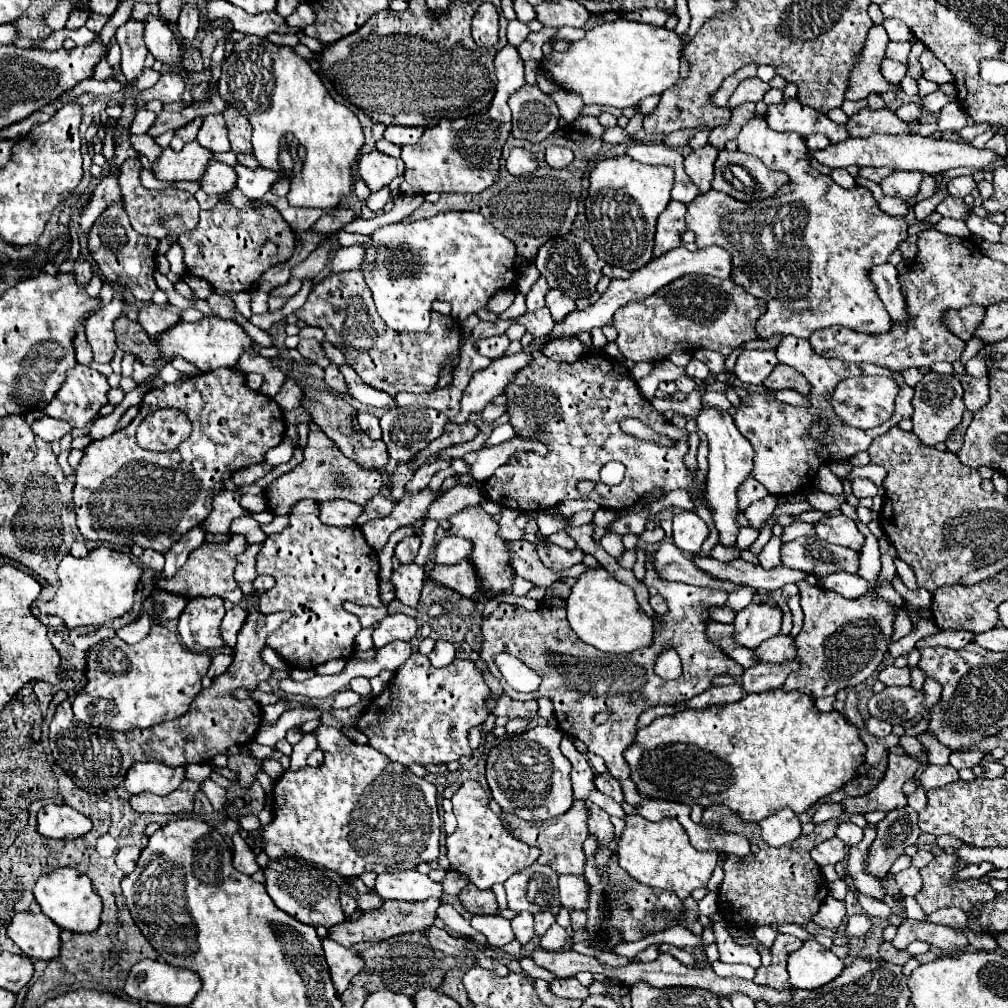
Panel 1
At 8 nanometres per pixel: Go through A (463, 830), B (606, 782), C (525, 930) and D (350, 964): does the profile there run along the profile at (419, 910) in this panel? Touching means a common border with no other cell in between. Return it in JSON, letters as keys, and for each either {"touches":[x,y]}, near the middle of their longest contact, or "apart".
{"A":"apart","B":"apart","C":"apart","D":{"touches":[338,943]}}

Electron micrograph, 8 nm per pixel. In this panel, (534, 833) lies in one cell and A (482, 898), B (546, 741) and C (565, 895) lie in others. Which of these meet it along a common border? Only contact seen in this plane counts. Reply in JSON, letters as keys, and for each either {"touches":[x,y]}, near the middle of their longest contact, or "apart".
{"A":"apart","B":{"touches":[538,820]},"C":{"touches":[571,874]}}

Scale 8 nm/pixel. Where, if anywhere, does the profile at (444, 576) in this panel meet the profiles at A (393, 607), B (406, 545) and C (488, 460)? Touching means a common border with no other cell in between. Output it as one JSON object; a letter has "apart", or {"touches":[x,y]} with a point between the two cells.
{"A":"apart","B":"apart","C":"apart"}

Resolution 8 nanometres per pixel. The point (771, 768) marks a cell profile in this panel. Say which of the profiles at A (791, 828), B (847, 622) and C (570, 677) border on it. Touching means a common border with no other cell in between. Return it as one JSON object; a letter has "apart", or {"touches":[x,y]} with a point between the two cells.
{"A":{"touches":[779,810]},"B":{"touches":[798,690]},"C":{"touches":[635,783]}}

